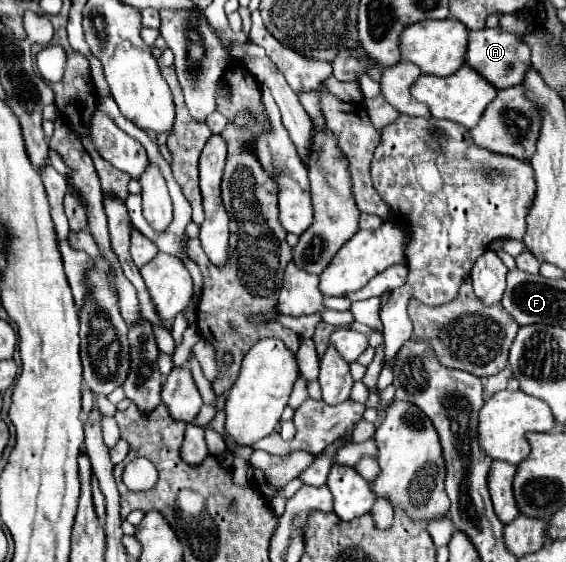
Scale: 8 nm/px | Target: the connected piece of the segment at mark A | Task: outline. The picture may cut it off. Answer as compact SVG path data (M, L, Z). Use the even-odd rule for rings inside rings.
M502 28L470 30L464 64L474 68L478 74L482 74L492 86L502 90L502 88L522 84L524 74L530 68L530 48L524 42L520 42L516 34L504 32Z

